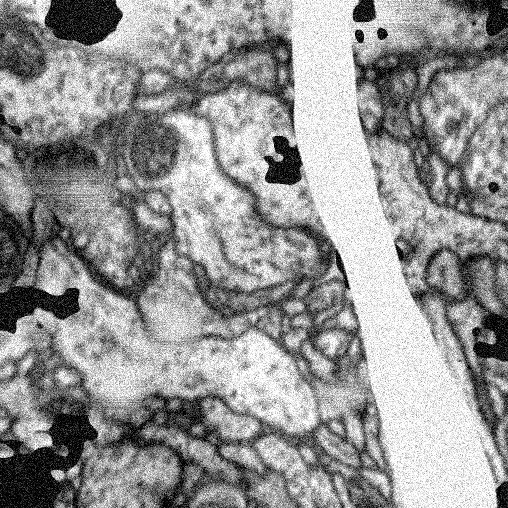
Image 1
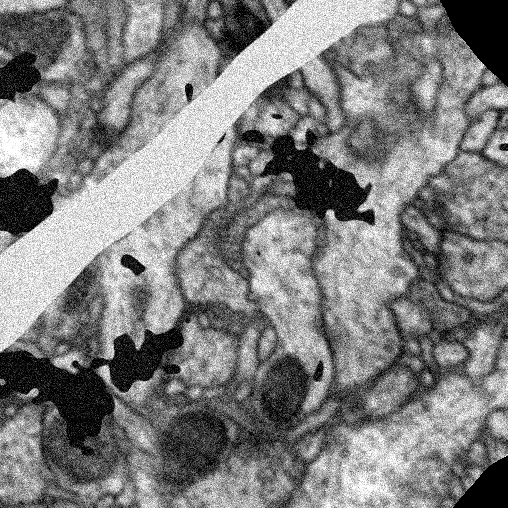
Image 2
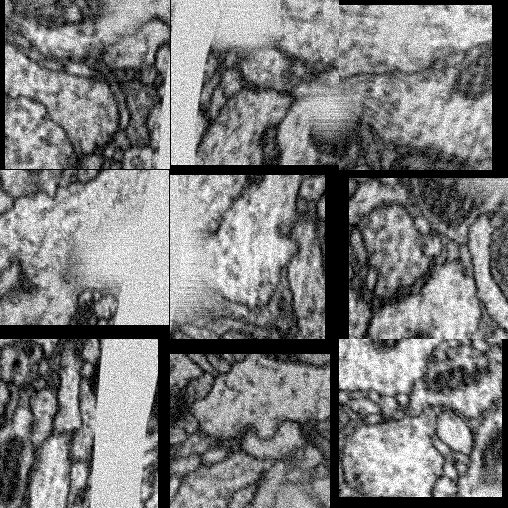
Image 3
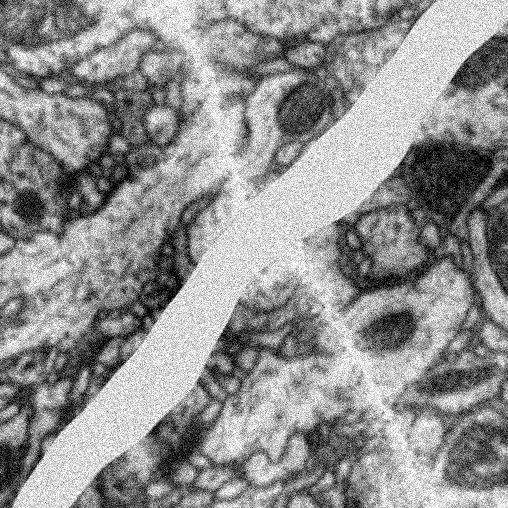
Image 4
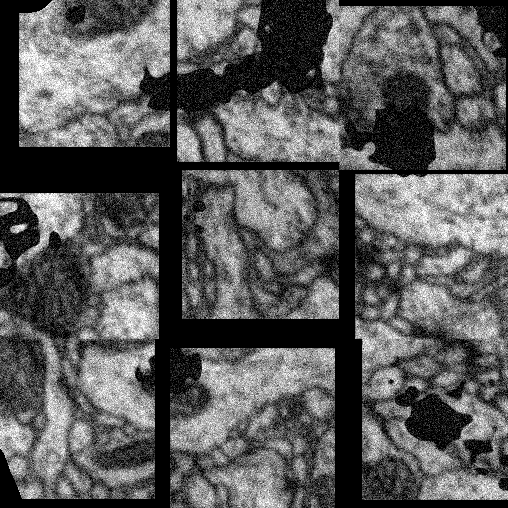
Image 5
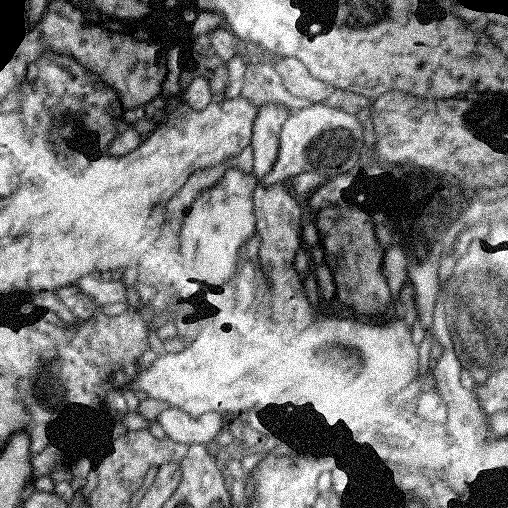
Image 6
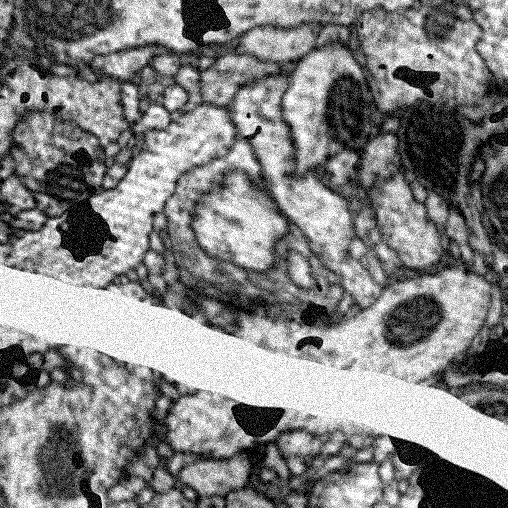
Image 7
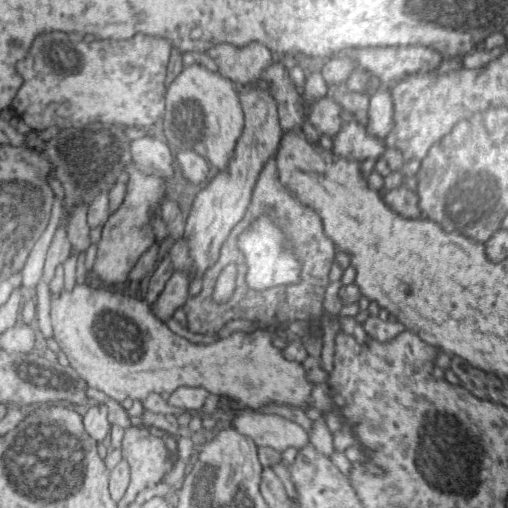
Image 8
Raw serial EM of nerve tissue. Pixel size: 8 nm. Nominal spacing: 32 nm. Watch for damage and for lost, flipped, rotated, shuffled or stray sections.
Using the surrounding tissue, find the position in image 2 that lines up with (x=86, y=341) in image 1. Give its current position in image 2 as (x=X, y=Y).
(x=129, y=311)

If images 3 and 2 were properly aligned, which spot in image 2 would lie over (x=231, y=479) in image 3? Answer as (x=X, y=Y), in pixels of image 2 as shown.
(x=140, y=20)

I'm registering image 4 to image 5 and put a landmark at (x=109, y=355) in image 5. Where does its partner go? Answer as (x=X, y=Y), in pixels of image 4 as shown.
(x=430, y=282)

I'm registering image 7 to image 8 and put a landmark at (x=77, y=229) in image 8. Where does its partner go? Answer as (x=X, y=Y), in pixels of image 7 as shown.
(x=459, y=222)

